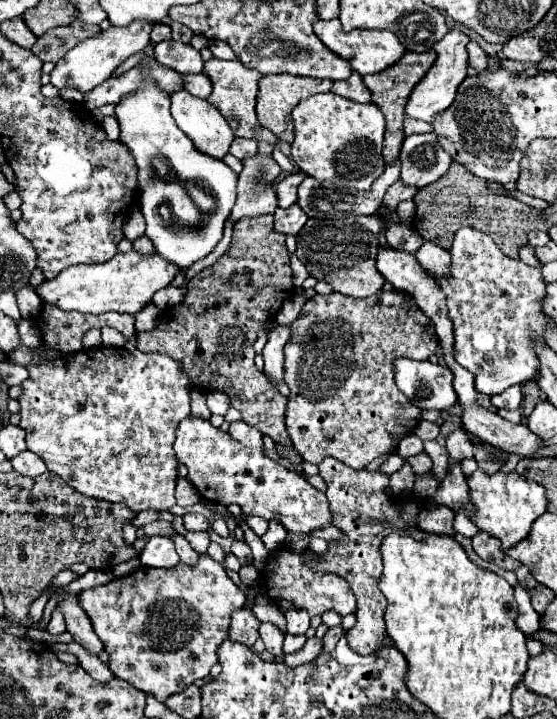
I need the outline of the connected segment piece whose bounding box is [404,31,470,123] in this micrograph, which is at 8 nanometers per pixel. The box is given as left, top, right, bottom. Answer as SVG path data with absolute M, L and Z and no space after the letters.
M448 31L438 43L434 43L432 49L438 53L438 61L430 67L430 71L412 89L412 93L406 101L406 107L404 107L406 117L432 123L438 113L444 113L452 105L458 85L466 79L466 71L468 71L466 45L468 45L468 41L470 41L468 35L464 35L462 31Z

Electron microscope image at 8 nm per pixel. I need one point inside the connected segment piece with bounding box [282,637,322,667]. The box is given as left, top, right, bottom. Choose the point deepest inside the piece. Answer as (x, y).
(311, 650)

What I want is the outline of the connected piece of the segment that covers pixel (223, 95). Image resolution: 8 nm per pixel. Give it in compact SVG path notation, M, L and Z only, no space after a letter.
M212 57L210 61L204 63L204 73L210 77L210 81L214 85L214 91L208 97L208 101L226 117L226 121L236 137L268 141L270 145L274 145L278 141L268 129L264 129L260 125L260 121L256 117L256 95L258 95L258 81L262 79L262 73L258 73L256 69L244 67L238 59L222 61L216 57Z

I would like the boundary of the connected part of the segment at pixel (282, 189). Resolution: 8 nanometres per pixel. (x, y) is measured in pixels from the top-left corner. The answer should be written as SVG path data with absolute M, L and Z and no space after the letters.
M302 171L298 173L290 173L286 175L278 185L276 185L276 195L278 195L278 205L280 207L290 207L292 203L296 203L298 195L296 195L296 189L300 185L300 181L304 181L306 175Z

